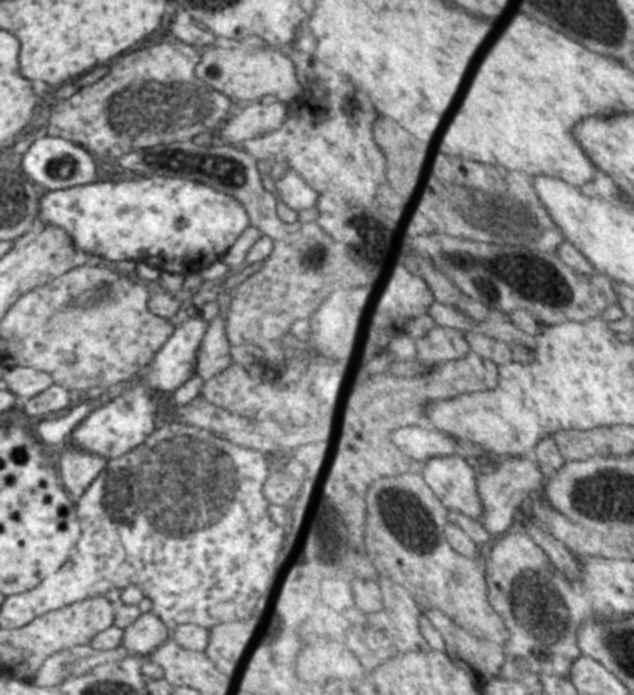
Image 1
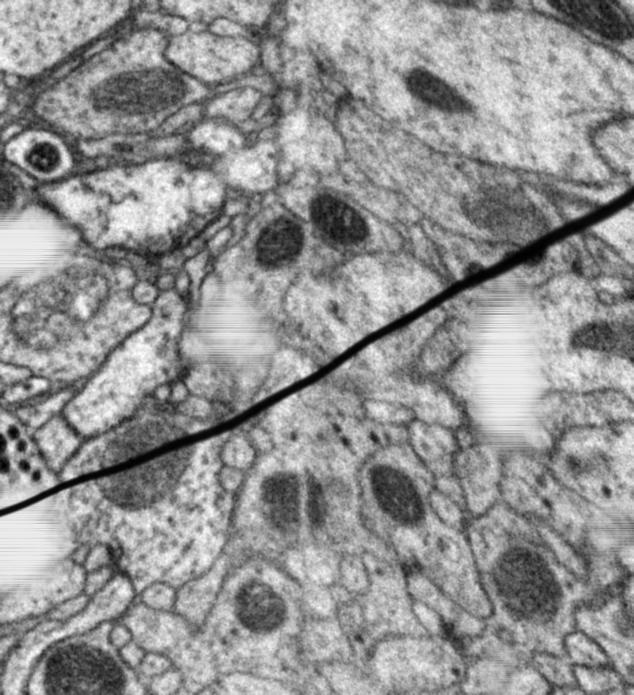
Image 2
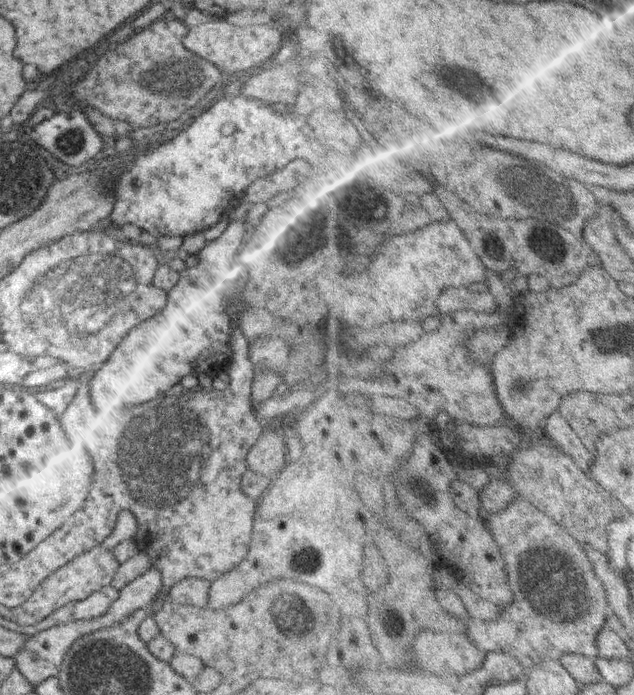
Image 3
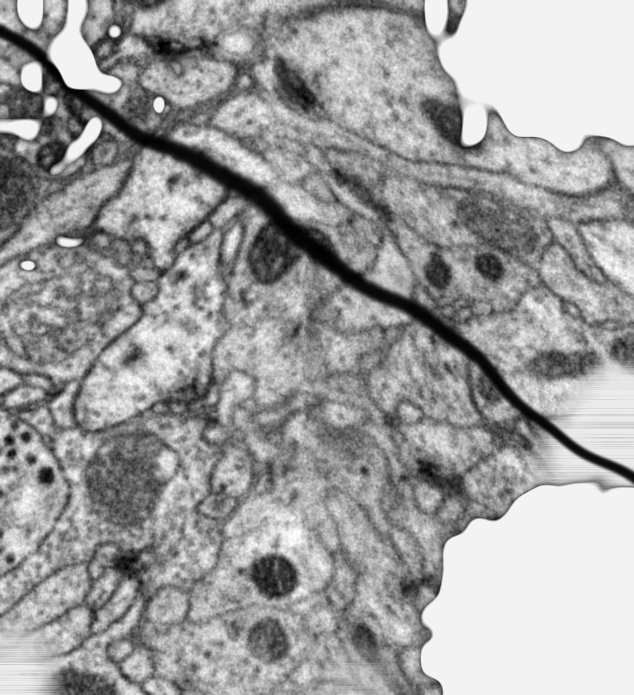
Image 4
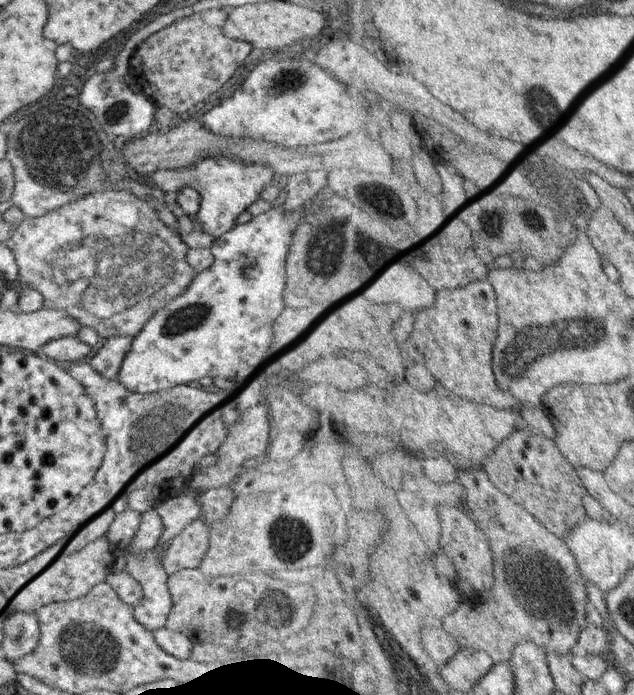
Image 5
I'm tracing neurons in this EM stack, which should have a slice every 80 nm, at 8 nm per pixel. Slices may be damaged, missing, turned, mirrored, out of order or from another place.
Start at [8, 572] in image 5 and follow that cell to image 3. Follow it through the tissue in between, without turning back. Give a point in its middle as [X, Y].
[96, 570]

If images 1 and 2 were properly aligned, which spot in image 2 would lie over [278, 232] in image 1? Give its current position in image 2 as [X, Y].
[247, 215]

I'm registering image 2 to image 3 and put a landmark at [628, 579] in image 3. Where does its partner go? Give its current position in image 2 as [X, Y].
[599, 581]

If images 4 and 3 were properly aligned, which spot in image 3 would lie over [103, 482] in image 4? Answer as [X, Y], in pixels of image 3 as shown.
[134, 459]

